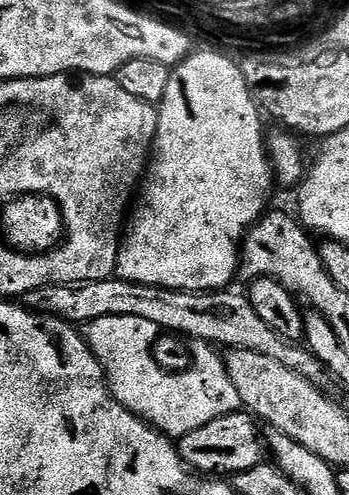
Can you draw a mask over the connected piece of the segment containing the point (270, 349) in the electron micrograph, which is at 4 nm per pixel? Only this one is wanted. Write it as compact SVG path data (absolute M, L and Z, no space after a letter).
M115 277L76 285L44 285L44 289L32 289L32 293L25 295L24 305L39 315L57 315L66 323L75 325L85 325L100 317L141 317L143 321L152 321L163 332L178 337L191 335L194 339L203 339L206 345L219 343L222 349L252 349L252 353L260 353L260 357L273 357L280 361L280 365L288 365L292 373L300 373L300 377L320 388L329 388L329 383L332 383L330 372L309 347L281 339L275 331L268 329L268 325L260 321L256 309L252 309L249 298L245 294L237 295L234 289L173 291Z

